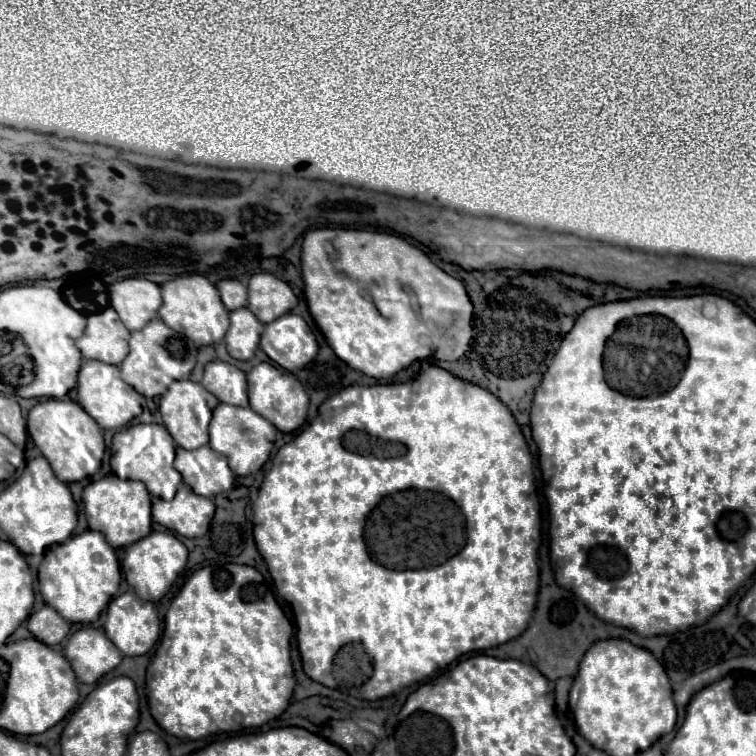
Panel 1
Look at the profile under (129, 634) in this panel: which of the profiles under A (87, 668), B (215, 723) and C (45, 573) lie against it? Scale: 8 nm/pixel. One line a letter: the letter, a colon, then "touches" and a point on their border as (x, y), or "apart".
A: touches (112, 642)
B: touches (159, 636)
C: touches (108, 603)

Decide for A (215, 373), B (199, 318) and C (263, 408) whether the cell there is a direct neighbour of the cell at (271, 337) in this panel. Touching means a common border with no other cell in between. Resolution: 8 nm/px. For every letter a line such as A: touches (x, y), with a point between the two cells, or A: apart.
A: apart
B: apart
C: touches (287, 370)

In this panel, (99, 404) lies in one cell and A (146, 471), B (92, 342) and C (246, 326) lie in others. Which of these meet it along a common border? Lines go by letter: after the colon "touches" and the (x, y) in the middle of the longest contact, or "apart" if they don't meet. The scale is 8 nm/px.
A: touches (122, 427)
B: touches (101, 361)
C: apart

